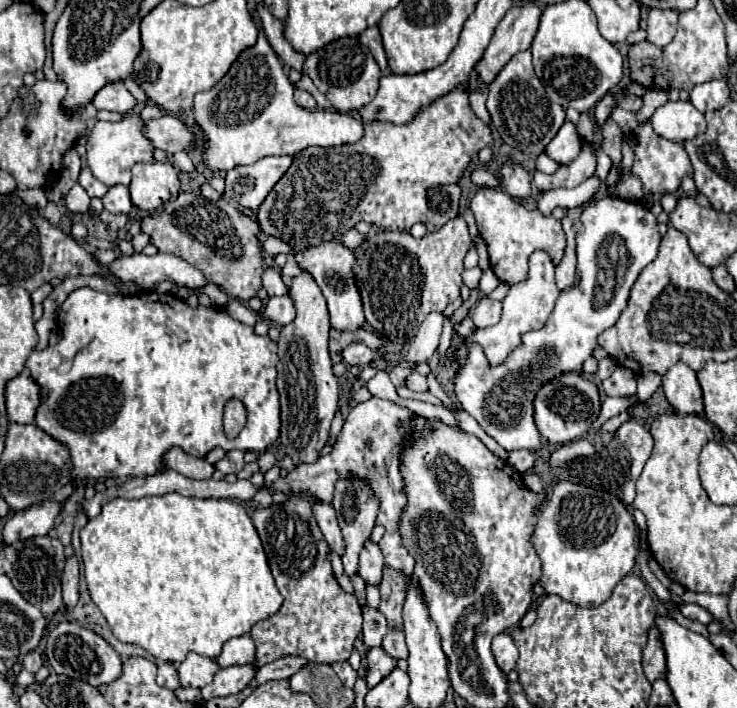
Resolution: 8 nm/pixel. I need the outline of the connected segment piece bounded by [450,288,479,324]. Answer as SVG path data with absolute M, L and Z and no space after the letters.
M479 289L471 290L470 297L453 313L450 320L453 324L460 323L468 316L469 310L479 300Z

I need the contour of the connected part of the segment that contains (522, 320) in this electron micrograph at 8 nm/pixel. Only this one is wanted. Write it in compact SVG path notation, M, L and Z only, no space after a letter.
M535 251L531 255L531 259L529 259L529 279L523 281L523 283L513 285L509 289L507 297L503 299L501 321L497 325L493 325L493 327L487 327L487 329L475 329L473 335L459 339L451 347L447 359L453 365L459 367L459 361L463 361L463 357L467 357L467 341L475 341L477 345L481 345L481 349L483 349L489 365L503 365L503 361L511 355L511 349L517 349L519 347L519 341L521 341L523 333L541 329L545 325L547 317L551 315L551 311L555 307L555 301L559 297L559 291L557 291L553 273L555 273L555 265L551 263L549 255L545 251Z

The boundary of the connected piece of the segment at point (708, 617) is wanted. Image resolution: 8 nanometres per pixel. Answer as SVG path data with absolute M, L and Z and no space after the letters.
M681 605L679 609L681 609L683 617L687 617L687 619L691 619L691 621L699 621L699 623L703 623L703 625L709 625L709 623L713 621L713 615L711 615L707 609L699 607L699 605Z

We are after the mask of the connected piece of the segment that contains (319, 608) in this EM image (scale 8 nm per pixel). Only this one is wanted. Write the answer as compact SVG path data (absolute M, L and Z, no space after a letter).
M293 495L285 505L271 505L253 513L253 525L261 537L277 589L283 595L281 609L255 623L251 637L257 645L255 665L261 667L279 657L301 655L313 663L347 661L353 651L353 641L361 633L361 606L357 597L345 593L329 561L329 545L319 531L309 501Z

